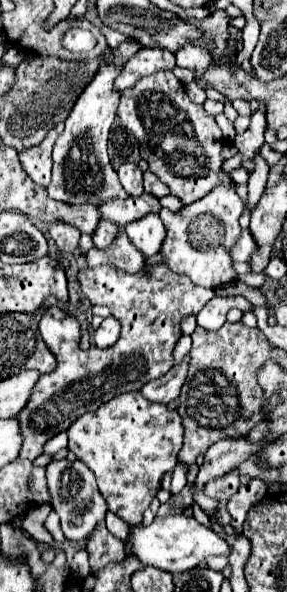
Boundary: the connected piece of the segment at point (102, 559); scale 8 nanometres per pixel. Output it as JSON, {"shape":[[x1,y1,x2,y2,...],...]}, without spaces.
{"shape":[[105,520,96,525,92,535,86,539,86,551,90,557,92,571,108,565,108,563,120,563,122,557,126,557,124,541,110,535,106,528]]}

